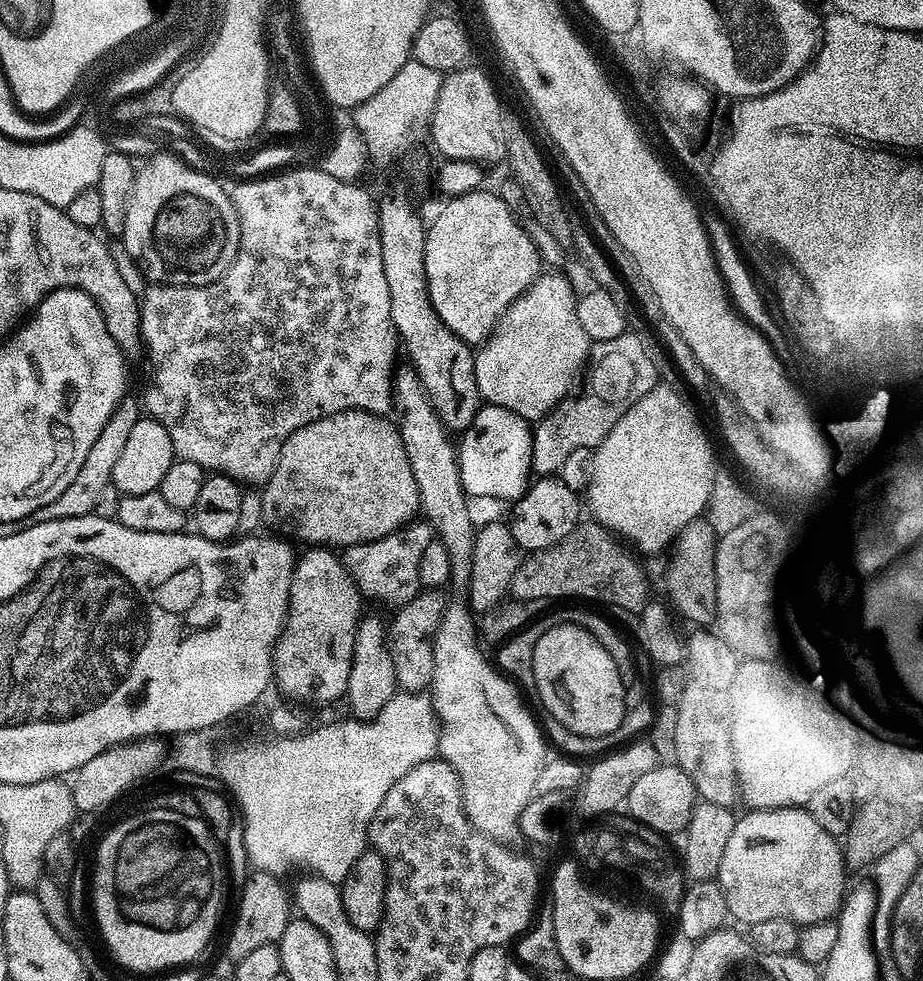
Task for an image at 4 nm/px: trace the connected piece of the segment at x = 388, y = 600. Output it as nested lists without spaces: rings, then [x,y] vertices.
[[[416,518],[380,539],[352,544],[343,549],[344,569],[350,574],[360,591],[361,597],[381,600],[384,604],[399,606],[410,602],[422,591],[418,578],[418,562],[422,560],[422,550],[430,546],[434,538],[431,524],[424,518]]]

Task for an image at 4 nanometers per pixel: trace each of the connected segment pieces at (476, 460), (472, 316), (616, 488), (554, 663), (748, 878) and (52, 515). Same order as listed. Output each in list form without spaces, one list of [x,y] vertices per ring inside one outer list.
[[[485,403],[477,408],[474,418],[459,437],[458,459],[460,461],[460,481],[469,497],[493,496],[496,500],[508,500],[507,502],[519,500],[530,483],[532,428],[529,421],[502,406]]]
[[[477,190],[461,192],[459,196],[451,197],[448,204],[427,225],[426,231],[426,278],[430,302],[442,318],[442,322],[469,346],[479,346],[492,333],[497,319],[532,283],[534,271],[532,263],[537,263],[536,248],[528,237],[527,227],[512,217],[508,204],[500,196],[492,192]]]
[[[664,384],[650,389],[633,408],[627,408],[615,417],[604,439],[591,453],[588,500],[596,504],[595,519],[603,527],[619,534],[625,541],[633,540],[644,552],[660,552],[664,544],[666,548],[671,543],[672,537],[684,524],[699,517],[704,511],[704,463],[713,445],[704,437],[695,414],[684,405],[683,398]]]
[[[574,623],[571,628],[555,628],[548,636],[540,640],[540,649],[533,648],[533,672],[538,686],[538,694],[542,694],[542,702],[546,702],[546,710],[562,721],[565,733],[573,737],[607,736],[624,717],[624,694],[626,682],[621,678],[614,658],[594,638],[594,634],[586,631],[581,624]]]
[[[803,807],[766,808],[763,810],[748,810],[745,813],[745,816],[741,815],[737,819],[734,830],[730,833],[730,842],[726,846],[726,851],[722,853],[722,866],[716,875],[716,880],[722,890],[722,894],[726,898],[729,917],[733,921],[741,920],[745,926],[761,924],[762,922],[766,922],[766,918],[784,918],[797,926],[817,924],[823,920],[833,919],[840,911],[841,901],[846,895],[846,887],[844,888],[846,865],[844,862],[844,853],[841,845],[838,843],[837,837],[826,834],[826,830],[822,830],[822,826],[818,826],[818,822],[814,822],[814,818],[810,818],[810,814]]]
[[[126,398],[118,407],[116,412],[110,414],[110,422],[102,426],[102,434],[98,434],[98,439],[94,441],[94,446],[90,446],[90,454],[86,454],[86,462],[82,462],[82,470],[74,474],[74,482],[54,498],[46,506],[42,506],[36,511],[35,519],[42,520],[61,520],[62,518],[74,518],[75,516],[91,516],[97,511],[100,499],[104,496],[104,491],[109,491],[114,474],[114,465],[118,462],[118,457],[126,447],[130,430],[142,419],[142,404],[133,398]]]

